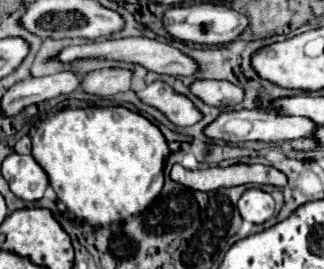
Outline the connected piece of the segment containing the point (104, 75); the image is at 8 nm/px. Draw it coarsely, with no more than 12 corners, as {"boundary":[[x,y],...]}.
{"boundary":[[126,68],[94,70],[82,76],[82,88],[112,96],[132,88]]}

